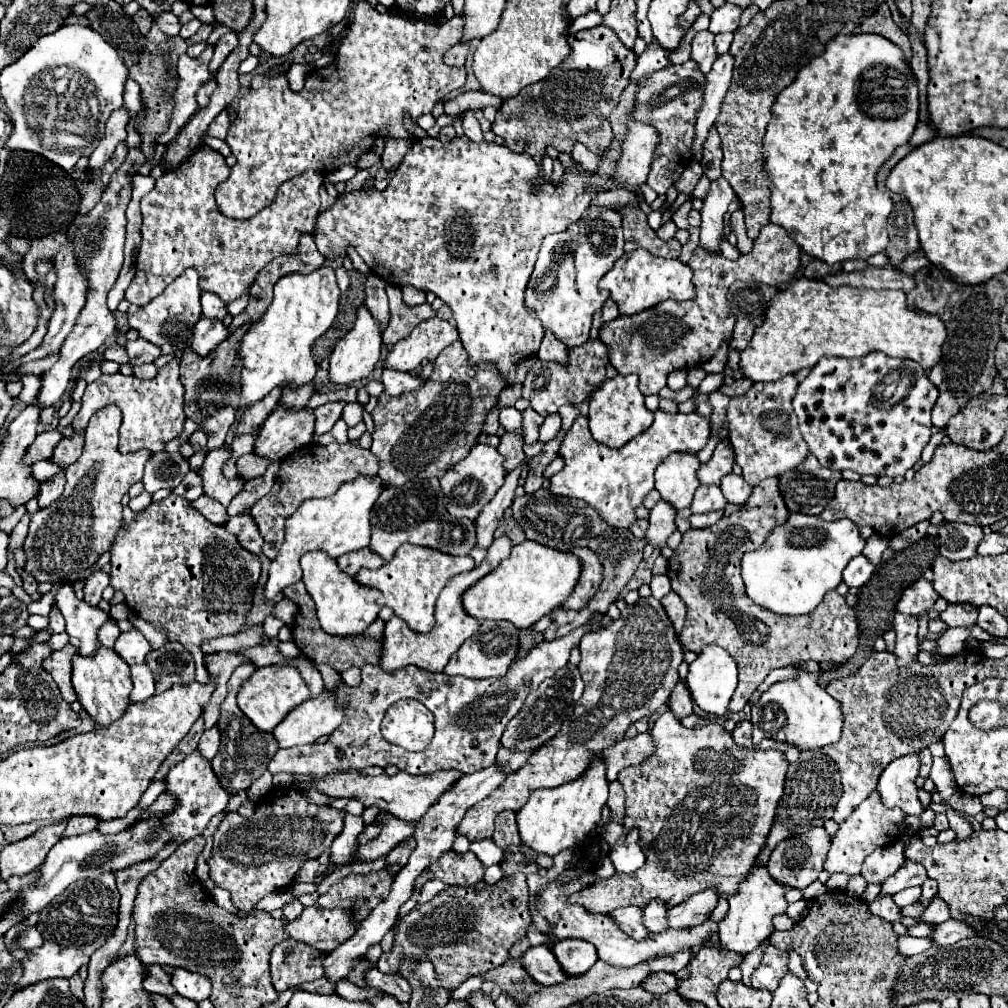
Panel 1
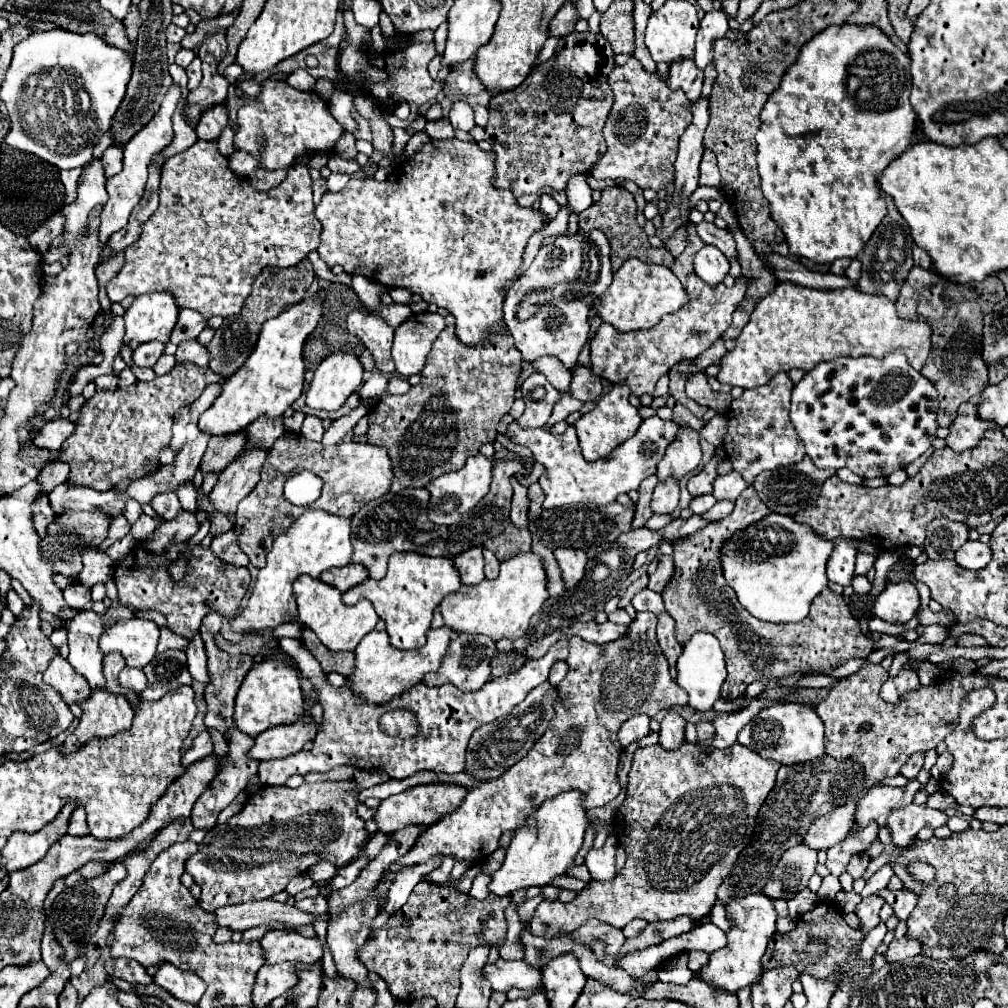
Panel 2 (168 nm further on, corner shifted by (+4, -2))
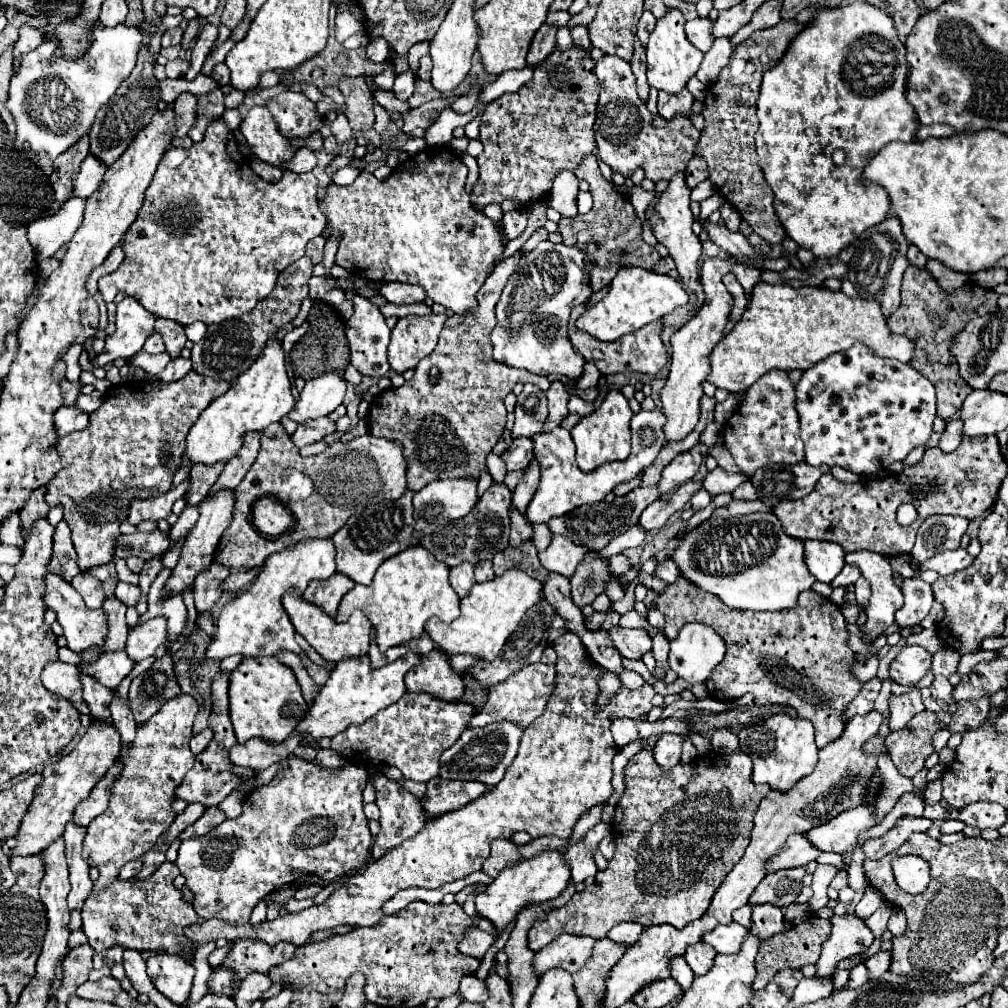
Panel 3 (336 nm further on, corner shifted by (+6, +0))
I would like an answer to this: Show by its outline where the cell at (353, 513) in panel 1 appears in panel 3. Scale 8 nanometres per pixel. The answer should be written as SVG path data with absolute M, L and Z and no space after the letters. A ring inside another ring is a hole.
M309 539L309 541L301 541L299 545L291 547L291 549L283 549L281 553L273 553L267 557L261 573L257 575L257 579L251 583L251 587L247 591L243 591L239 597L233 597L231 601L227 601L221 611L219 617L215 621L215 633L211 635L211 641L205 649L205 659L211 661L223 661L225 657L231 655L277 655L279 651L287 649L287 651L295 651L301 653L301 647L295 643L295 629L281 605L281 597L293 589L297 595L305 591L305 585L309 585L309 581L313 579L329 579L335 573L335 547L331 539Z

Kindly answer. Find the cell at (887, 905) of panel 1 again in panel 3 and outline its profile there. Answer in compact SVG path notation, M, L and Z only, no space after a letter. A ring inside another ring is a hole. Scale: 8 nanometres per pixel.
M849 969L837 970L833 976L833 992L838 993L843 990L845 987L845 983L849 981Z

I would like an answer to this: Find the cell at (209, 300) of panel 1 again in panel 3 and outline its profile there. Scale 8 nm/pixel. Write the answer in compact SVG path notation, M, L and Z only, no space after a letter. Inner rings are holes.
M157 319L157 325L155 325L155 331L163 337L165 341L165 353L169 353L171 359L179 357L181 355L181 349L185 347L187 343L187 337L183 333L183 325L175 323L175 321L169 321L169 319Z

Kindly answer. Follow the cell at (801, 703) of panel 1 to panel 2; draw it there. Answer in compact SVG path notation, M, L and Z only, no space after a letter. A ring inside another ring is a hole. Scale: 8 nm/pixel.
M775 703L759 711L759 715L747 727L743 727L743 731L739 733L739 743L747 745L765 759L793 765L821 757L825 753L827 735L815 707L805 703Z

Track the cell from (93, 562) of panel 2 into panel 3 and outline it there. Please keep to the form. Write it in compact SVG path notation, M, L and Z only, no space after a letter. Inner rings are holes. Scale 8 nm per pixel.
M195 371L171 385L125 381L107 393L103 405L89 415L89 425L83 431L59 439L57 451L63 469L47 485L45 501L49 507L63 507L81 571L113 559L113 545L121 535L119 525L127 519L129 501L159 497L171 489L189 429L201 411L229 389L229 381L203 377Z

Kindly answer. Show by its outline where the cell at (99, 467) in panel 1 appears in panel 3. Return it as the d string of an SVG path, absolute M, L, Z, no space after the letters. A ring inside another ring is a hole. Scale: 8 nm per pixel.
M61 521L55 527L53 555L49 559L47 571L49 573L61 573L61 577L65 577L65 581L71 581L77 573L81 573L81 569L77 565L77 555L73 549L73 543L71 543L71 531L69 531L65 521Z

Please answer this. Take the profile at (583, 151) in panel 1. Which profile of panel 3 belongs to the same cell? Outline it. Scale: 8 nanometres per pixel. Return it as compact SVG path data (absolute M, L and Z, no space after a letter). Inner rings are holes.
M603 55L595 65L595 75L599 85L595 141L603 163L607 163L613 171L619 171L625 177L641 167L647 179L655 183L661 179L669 181L675 173L685 171L689 159L693 157L697 137L701 135L693 127L689 117L679 115L673 121L665 121L659 115L653 117L637 95L631 65L615 55Z

